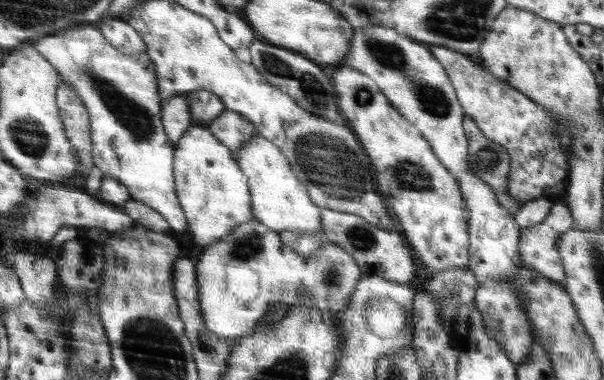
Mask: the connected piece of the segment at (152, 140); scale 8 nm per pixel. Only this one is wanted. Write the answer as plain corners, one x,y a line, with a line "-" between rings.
83,25
69,31
54,34
55,37
41,38
35,45
41,53
57,66
64,82
77,88
92,117
94,145
93,153
98,168
104,176
115,176
128,185
132,197
155,207
169,219
170,230
177,235
188,231
187,218
175,194
174,153
175,143
171,141
164,123
164,98
162,97
160,73
157,64
148,52
127,54
113,45
98,25

